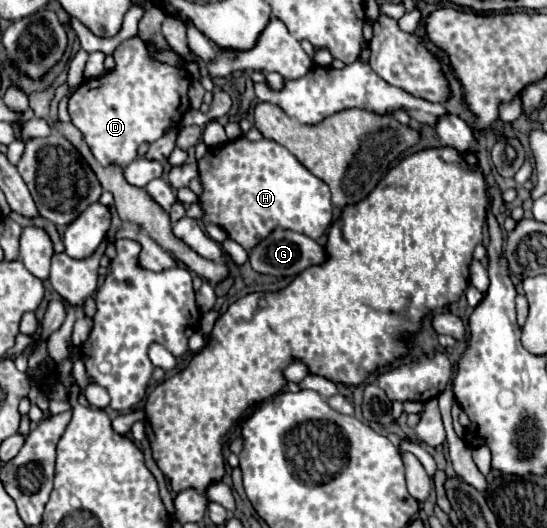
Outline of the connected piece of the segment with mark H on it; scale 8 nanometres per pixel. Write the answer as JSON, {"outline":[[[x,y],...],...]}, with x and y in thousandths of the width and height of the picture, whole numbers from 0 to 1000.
{"outline":[[[442,258],[435,265],[413,269],[410,277],[384,280],[377,295],[362,307],[362,322],[366,322],[366,345],[369,345],[369,367],[366,367],[369,420],[410,432],[417,447],[428,458],[435,458],[446,473],[461,473],[497,436],[508,436],[508,432],[537,436],[537,439],[567,447],[570,455],[581,455],[607,420],[607,386],[603,386],[600,348],[578,337],[570,326],[563,326],[519,277],[512,277],[501,265],[479,261],[472,269],[457,269]]]}

